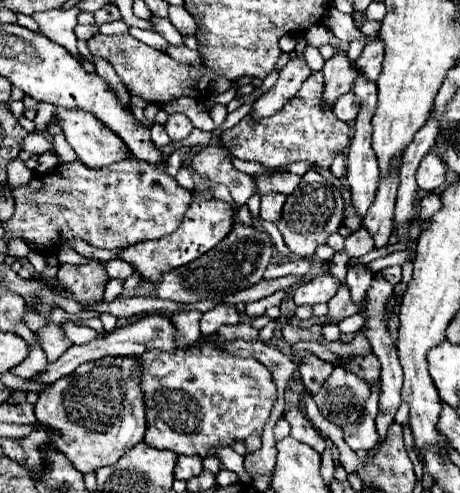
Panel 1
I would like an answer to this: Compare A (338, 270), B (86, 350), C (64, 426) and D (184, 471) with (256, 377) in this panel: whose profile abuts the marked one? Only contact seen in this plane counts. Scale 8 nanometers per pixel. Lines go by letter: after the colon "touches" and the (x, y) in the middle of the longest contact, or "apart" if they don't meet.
A: apart
B: touches (157, 348)
C: touches (141, 397)
D: touches (192, 454)

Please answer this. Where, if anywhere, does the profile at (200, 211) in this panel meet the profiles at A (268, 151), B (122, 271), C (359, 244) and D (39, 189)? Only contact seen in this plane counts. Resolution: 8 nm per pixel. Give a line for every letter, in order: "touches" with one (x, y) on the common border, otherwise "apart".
A: apart
B: touches (128, 262)
C: apart
D: touches (166, 234)

